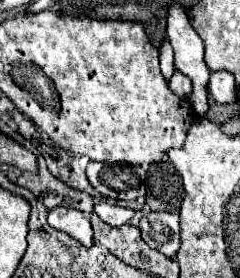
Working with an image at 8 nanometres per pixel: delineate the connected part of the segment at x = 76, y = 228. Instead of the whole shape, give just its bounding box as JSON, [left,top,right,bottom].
[47,206,93,248]

